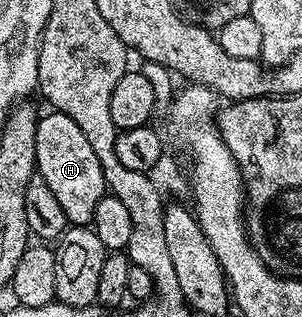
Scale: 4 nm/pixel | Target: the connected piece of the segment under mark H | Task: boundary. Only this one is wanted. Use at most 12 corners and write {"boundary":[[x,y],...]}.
{"boundary":[[68,115],[36,121],[36,170],[69,224],[106,194],[98,153]]}

